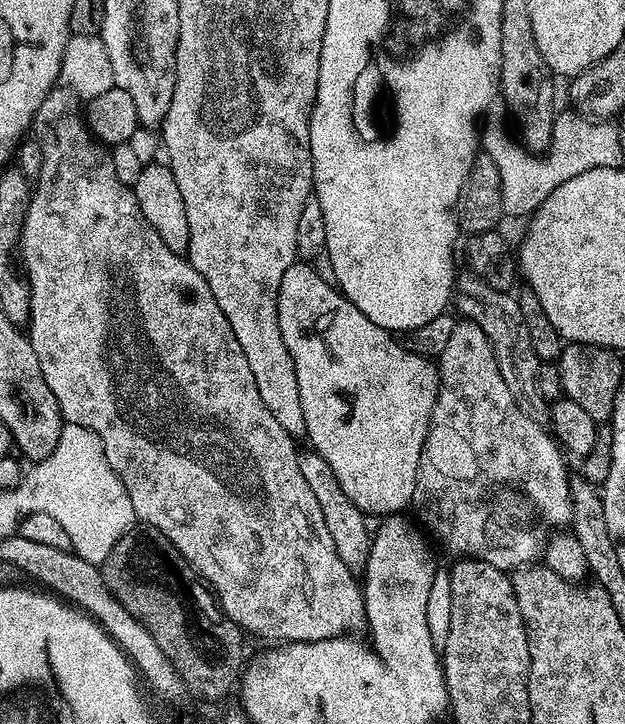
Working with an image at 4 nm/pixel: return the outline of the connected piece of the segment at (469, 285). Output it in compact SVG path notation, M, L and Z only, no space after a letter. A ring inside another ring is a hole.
M461 275L454 289L454 308L465 320L472 320L490 338L490 346L494 350L494 358L498 362L498 371L510 394L514 394L514 402L534 418L534 422L547 425L550 420L550 402L539 389L539 371L542 361L534 354L534 345L530 343L530 333L526 331L526 322L522 322L522 310L518 306L515 295L511 291L499 292L494 286L487 284L480 276Z

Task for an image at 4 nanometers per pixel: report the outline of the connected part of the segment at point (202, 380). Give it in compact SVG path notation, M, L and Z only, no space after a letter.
M63 86L52 88L42 106L38 106L34 128L42 146L42 172L34 184L20 243L20 258L28 274L32 295L32 318L26 328L38 366L42 366L42 378L46 378L46 386L50 386L50 390L54 390L54 398L58 398L60 415L67 423L81 424L86 426L86 430L94 430L94 434L98 434L106 462L110 462L114 474L122 486L126 486L126 494L130 494L130 506L134 506L136 520L141 525L157 528L170 538L186 562L190 562L196 575L210 586L218 607L245 633L253 632L264 640L272 640L268 642L310 642L355 633L355 628L365 623L361 585L346 562L338 558L338 550L334 550L330 530L326 530L326 518L322 518L318 498L314 498L314 490L310 490L306 478L302 478L297 441L282 430L282 426L278 426L274 414L270 414L266 402L262 402L258 386L254 386L254 373L246 362L246 354L242 354L242 346L238 346L238 338L234 338L234 330L230 330L230 322L226 322L226 314L222 306L218 306L206 278L202 278L202 274L198 274L198 270L194 270L192 263L181 253L170 250L170 246L158 238L158 230L146 222L135 191L122 183L114 171L111 151L88 129L86 112L76 93Z

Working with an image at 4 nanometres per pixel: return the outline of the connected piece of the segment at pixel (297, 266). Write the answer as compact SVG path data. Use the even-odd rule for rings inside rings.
M297 262L282 274L282 286L278 286L278 326L282 326L282 342L286 342L286 350L290 350L290 358L294 358L294 374L298 374L298 398L302 398L302 418L306 418L306 440L311 447L326 462L330 462L330 470L338 477L338 486L346 490L346 498L358 506L358 510L369 517L383 518L405 511L404 507L412 504L412 495L416 489L416 479L420 469L420 459L424 443L428 437L428 427L432 425L432 411L434 402L440 393L440 373L437 365L427 356L419 356L404 348L403 343L393 333L388 332L382 326L374 326L354 302L344 297L339 288L331 286L319 278L313 265L308 262Z

